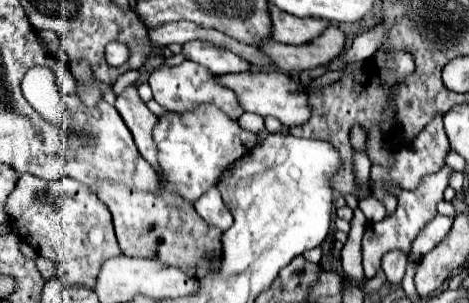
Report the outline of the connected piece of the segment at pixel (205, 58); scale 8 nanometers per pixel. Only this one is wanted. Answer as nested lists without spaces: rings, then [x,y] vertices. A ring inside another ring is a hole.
[[[189,41],[183,45],[183,55],[189,61],[195,61],[203,67],[207,67],[213,75],[225,75],[225,73],[239,73],[251,69],[251,63],[241,59],[239,55],[215,47],[207,41]]]

